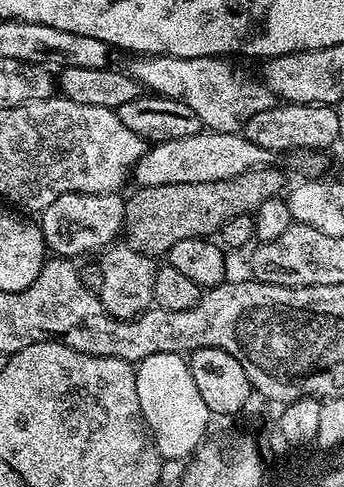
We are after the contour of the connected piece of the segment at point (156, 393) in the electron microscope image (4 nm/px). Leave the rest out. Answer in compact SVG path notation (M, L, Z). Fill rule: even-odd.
M179 352L145 356L145 360L141 360L135 366L135 379L137 380L137 400L141 404L143 421L147 423L147 429L155 440L159 455L165 460L190 459L204 445L203 437L207 434L207 425L213 421L211 409L207 407L205 400L201 400L201 391L197 389L197 384L193 381L190 361Z

